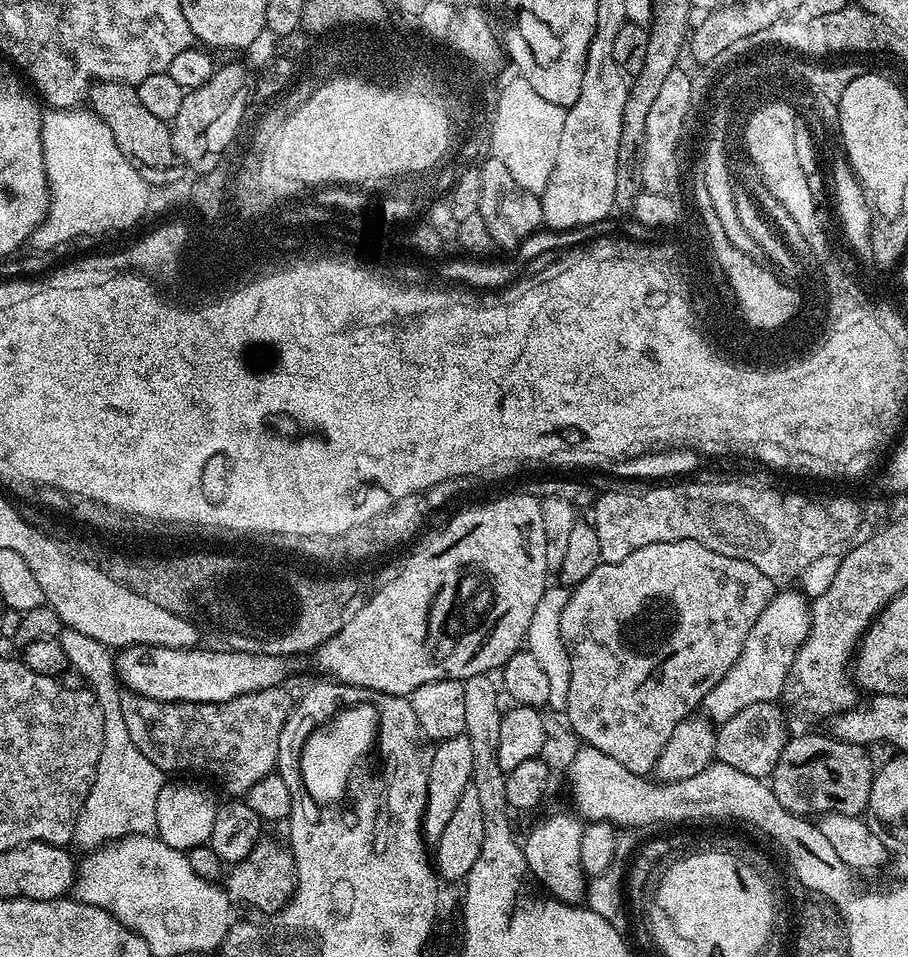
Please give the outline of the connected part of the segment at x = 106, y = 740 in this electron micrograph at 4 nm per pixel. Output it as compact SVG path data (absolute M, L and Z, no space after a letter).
M64 628L58 639L62 650L66 650L71 671L76 671L82 679L93 684L91 687L104 715L102 754L98 758L98 770L90 786L90 794L78 814L75 843L80 843L84 850L91 850L124 836L152 836L156 831L158 794L166 783L166 773L154 766L154 762L150 762L134 742L130 742L130 733L122 720L122 692L118 687L113 653L102 642L88 638L86 634L78 634L78 630L73 628Z

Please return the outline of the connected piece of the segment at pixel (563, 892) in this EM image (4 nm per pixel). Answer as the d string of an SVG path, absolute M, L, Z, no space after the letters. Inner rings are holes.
M571 811L556 812L532 828L528 837L523 837L522 847L528 863L528 872L544 883L549 897L564 904L579 905L586 896L586 875L579 861L579 842L585 825Z

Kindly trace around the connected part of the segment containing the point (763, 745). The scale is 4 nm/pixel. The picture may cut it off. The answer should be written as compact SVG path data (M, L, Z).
M776 702L746 706L746 710L738 710L734 718L719 725L716 733L715 759L721 764L734 766L734 770L742 770L742 774L750 774L759 780L771 777L778 766L778 758L790 739L788 720L784 717L780 706Z

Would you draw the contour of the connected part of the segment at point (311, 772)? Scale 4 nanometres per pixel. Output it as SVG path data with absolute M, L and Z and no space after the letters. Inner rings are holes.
M356 702L345 707L338 713L325 721L308 736L306 743L300 752L299 777L302 778L305 795L321 806L330 806L332 802L338 801L346 792L348 782L354 768L361 762L362 758L375 747L379 735L379 716L376 708L370 702Z

